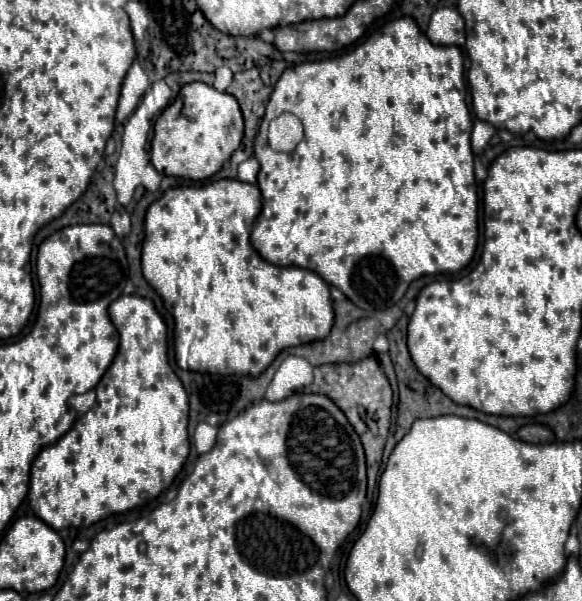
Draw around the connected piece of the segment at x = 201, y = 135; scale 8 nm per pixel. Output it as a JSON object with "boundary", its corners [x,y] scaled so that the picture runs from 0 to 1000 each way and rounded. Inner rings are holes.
{"boundary":[[[328,136],[311,146],[308,163],[280,183],[263,210],[259,233],[259,273],[273,290],[356,300],[373,290],[418,233],[418,193],[407,166],[390,153],[373,153],[349,136]],[[321,176],[321,193],[314,190]]]}

